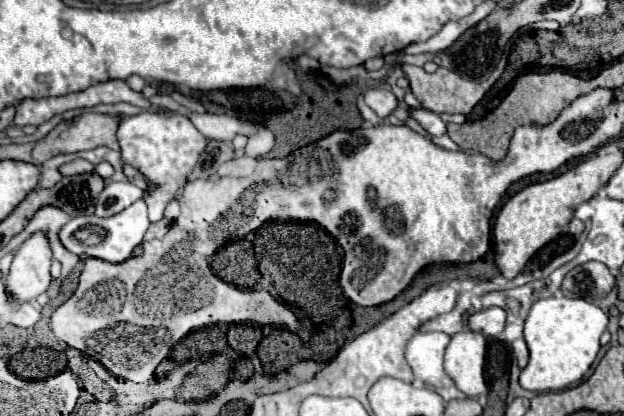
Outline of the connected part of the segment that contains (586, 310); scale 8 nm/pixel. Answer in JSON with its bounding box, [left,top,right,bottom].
[520,297,608,393]

